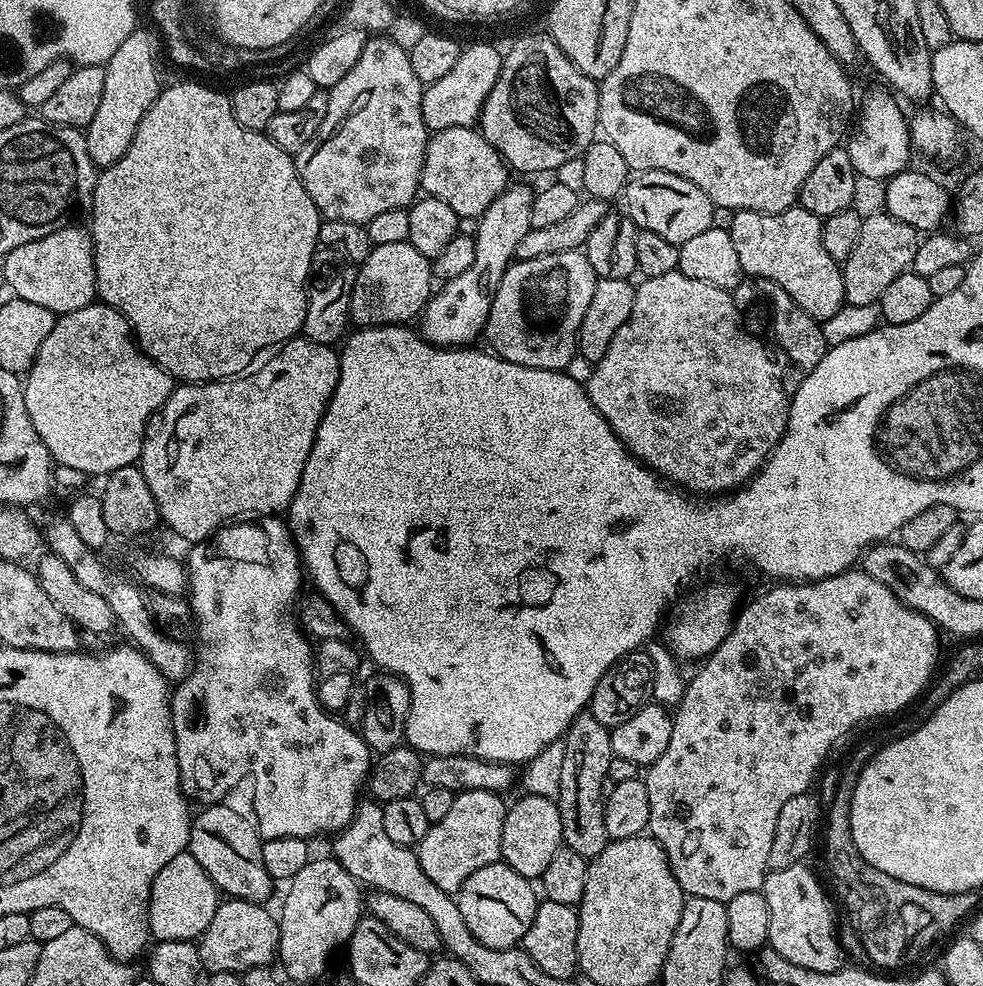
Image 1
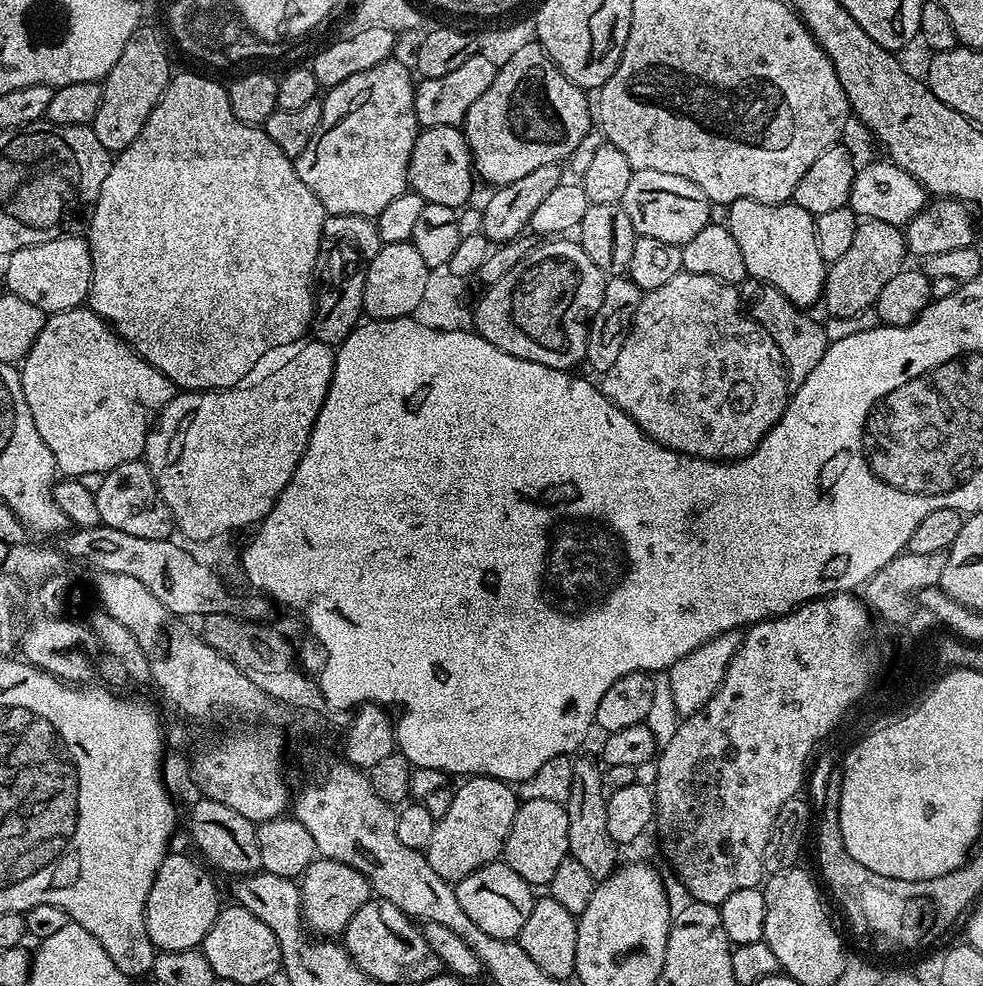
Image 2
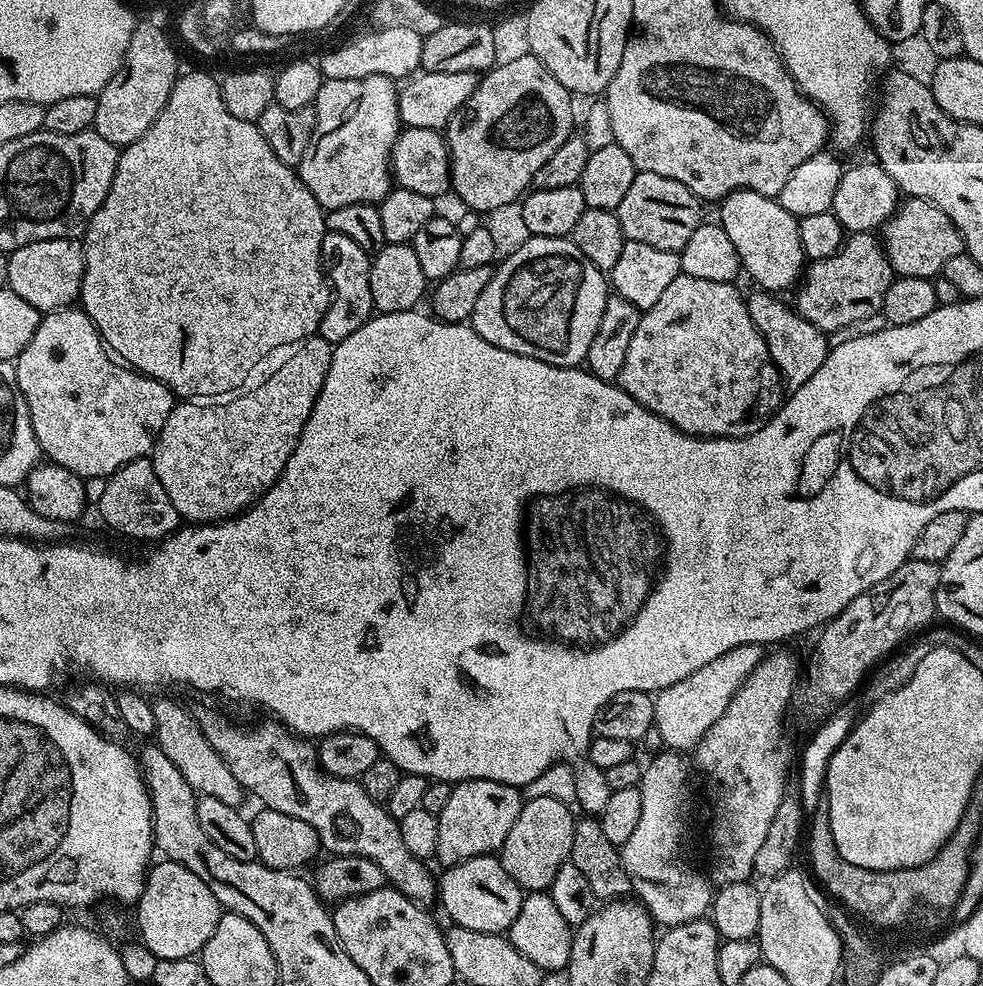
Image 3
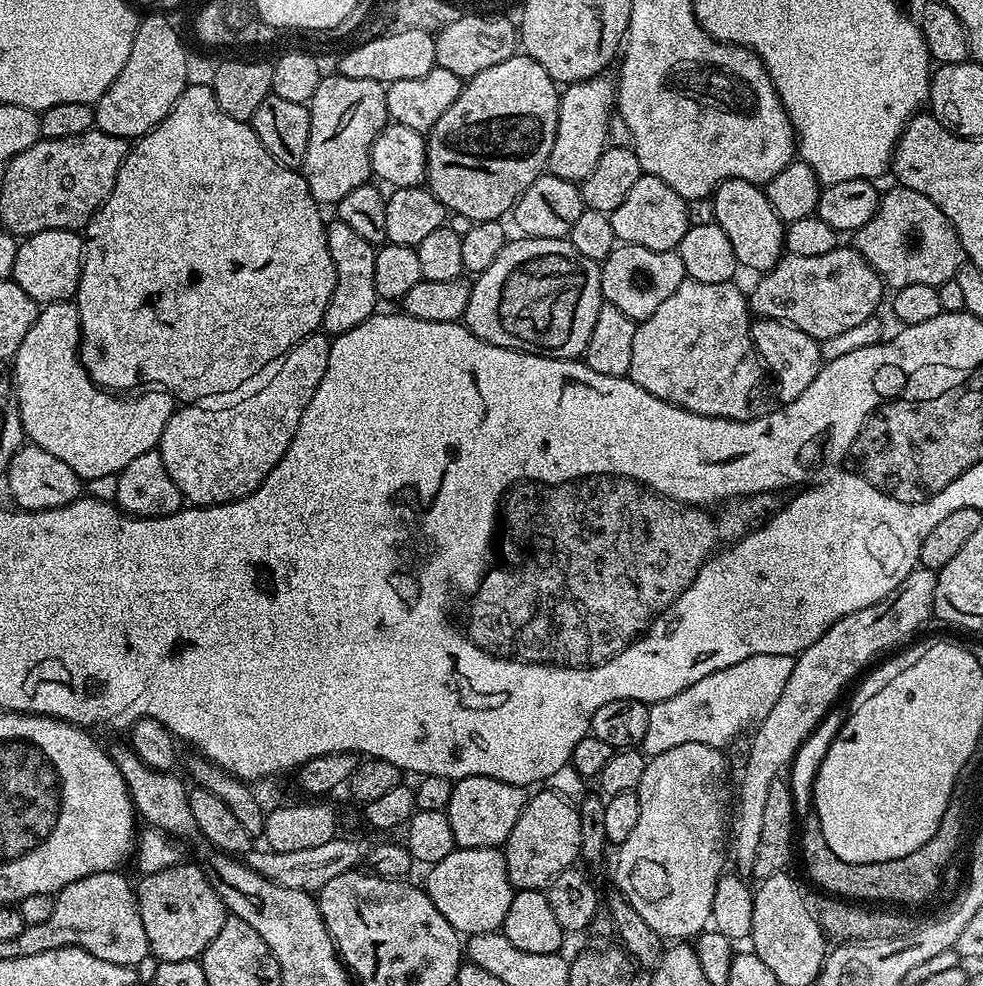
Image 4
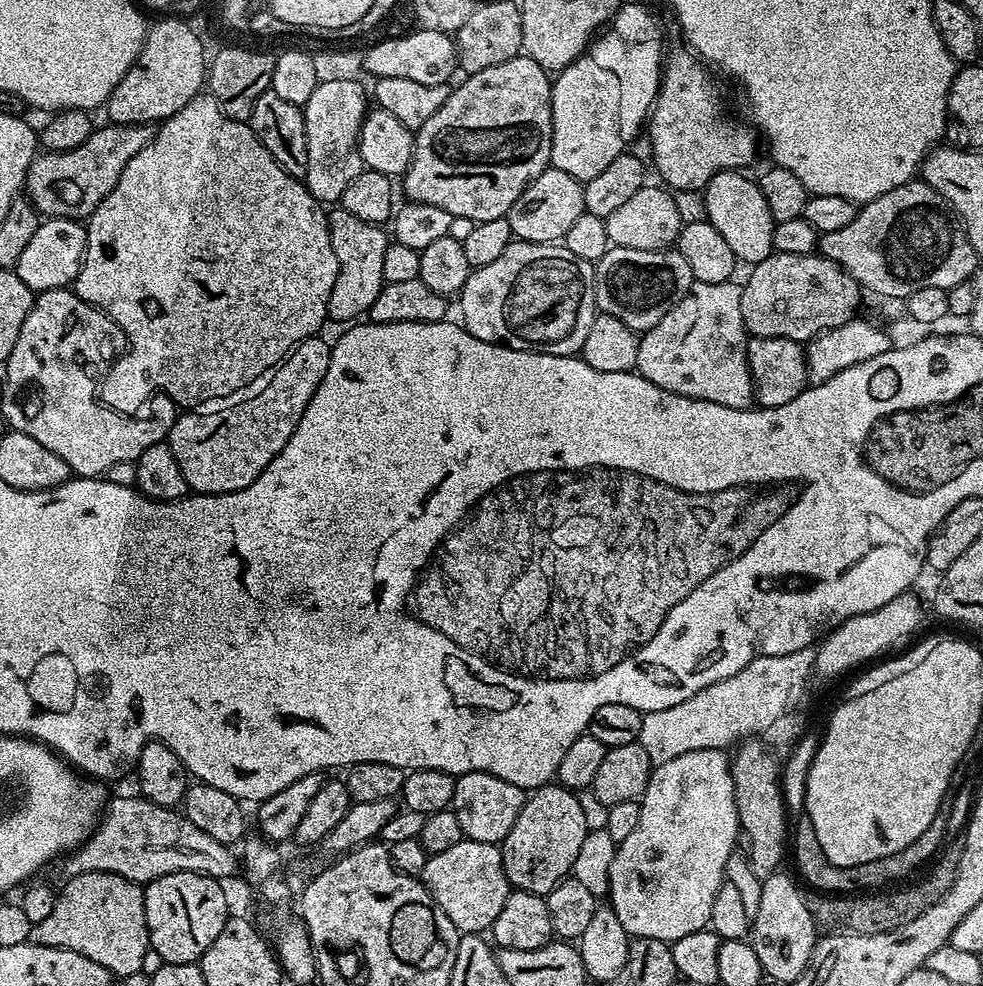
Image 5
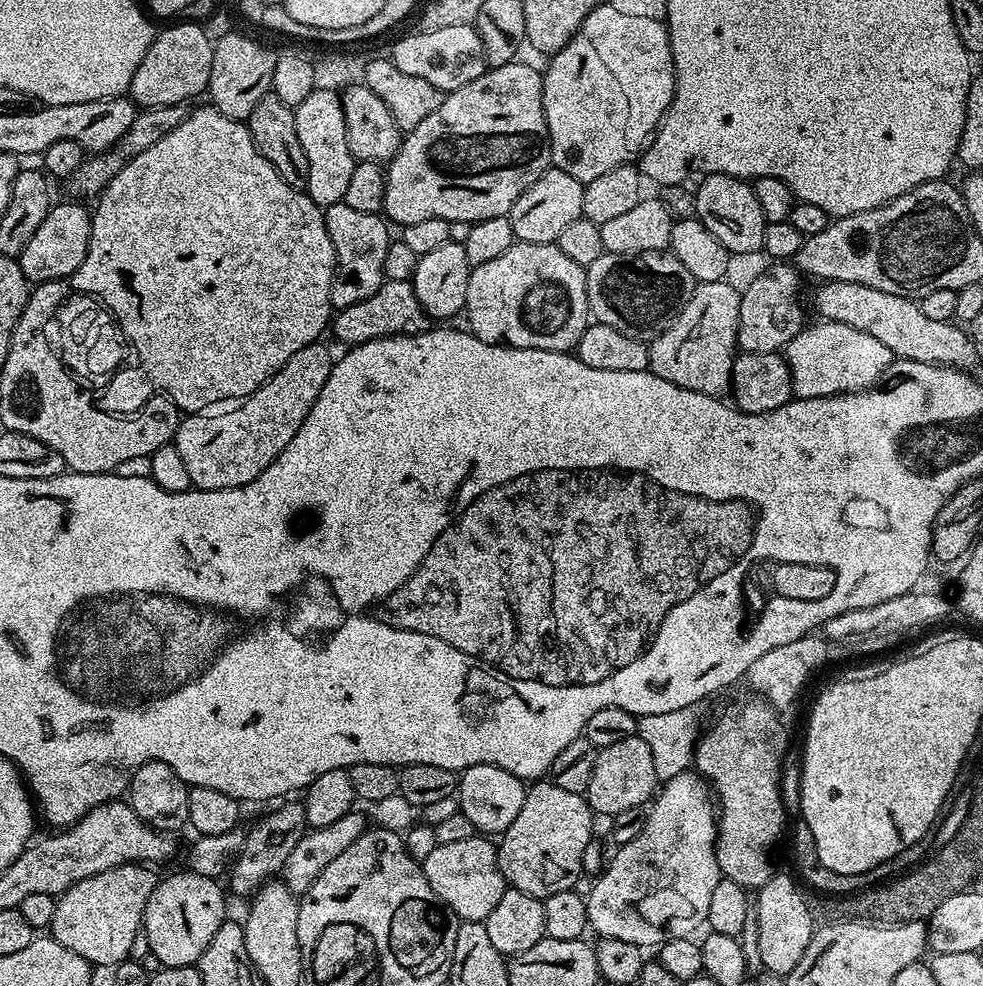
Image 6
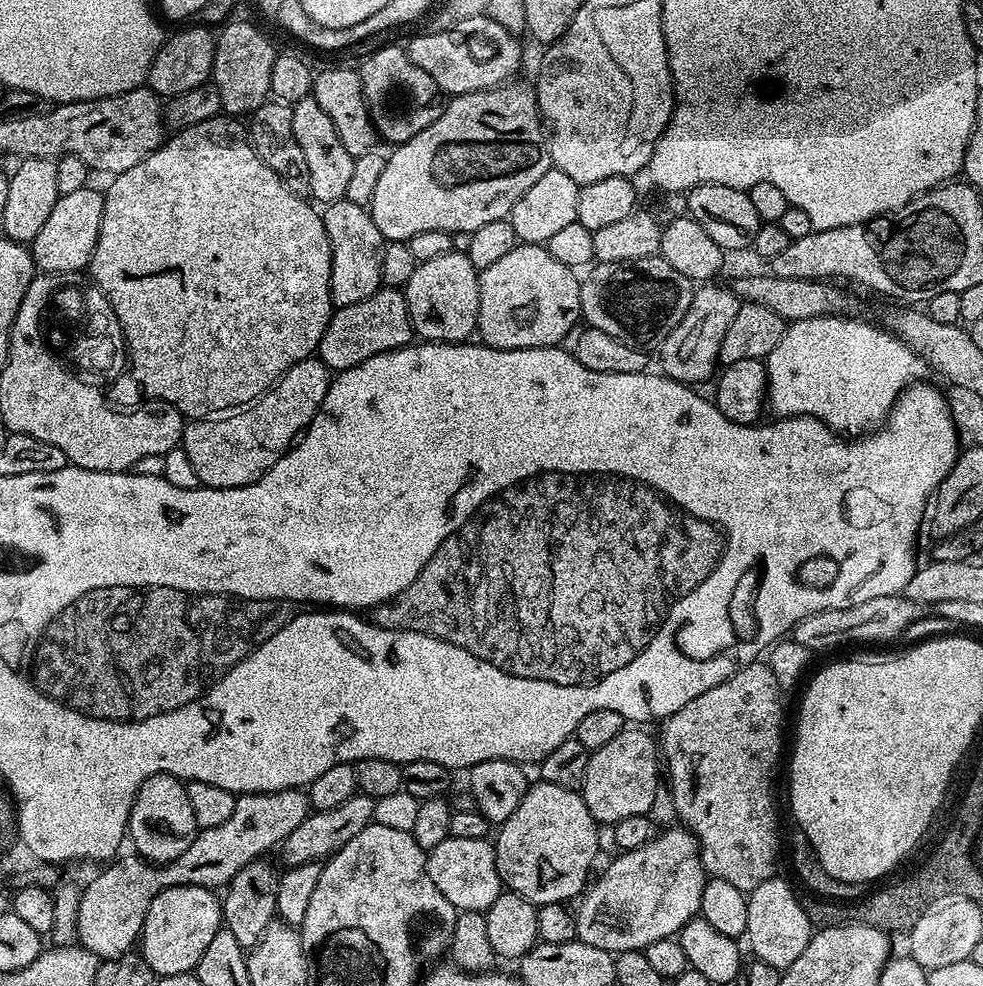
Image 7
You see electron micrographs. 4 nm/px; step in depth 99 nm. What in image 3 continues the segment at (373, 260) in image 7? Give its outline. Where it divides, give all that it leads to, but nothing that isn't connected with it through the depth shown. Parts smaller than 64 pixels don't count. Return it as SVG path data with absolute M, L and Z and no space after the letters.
M325 231L322 238L322 254L320 263L324 265L324 274L328 287L332 290L332 300L328 304L326 314L320 323L320 335L327 344L333 346L342 343L354 330L358 330L367 321L372 319L374 309L370 298L370 266L372 256L362 250L346 234L334 234Z

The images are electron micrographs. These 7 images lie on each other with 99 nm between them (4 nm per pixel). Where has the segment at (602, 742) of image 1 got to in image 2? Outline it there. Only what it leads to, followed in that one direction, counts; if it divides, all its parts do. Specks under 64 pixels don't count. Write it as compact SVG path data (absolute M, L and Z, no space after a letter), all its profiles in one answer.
M573 759L573 781L566 807L570 822L570 838L568 839L568 855L581 864L590 878L597 882L605 880L610 873L616 871L618 846L614 838L610 838L610 830L606 826L606 785L602 779L602 768L592 760Z

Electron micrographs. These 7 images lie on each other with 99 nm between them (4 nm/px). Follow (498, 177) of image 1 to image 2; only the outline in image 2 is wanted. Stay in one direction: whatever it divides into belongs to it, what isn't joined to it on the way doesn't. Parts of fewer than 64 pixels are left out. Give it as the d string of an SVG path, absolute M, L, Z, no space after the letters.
M457 126L425 128L417 135L410 154L408 183L411 191L419 194L425 204L450 206L461 209L469 203L474 181L472 151L464 140L464 133Z

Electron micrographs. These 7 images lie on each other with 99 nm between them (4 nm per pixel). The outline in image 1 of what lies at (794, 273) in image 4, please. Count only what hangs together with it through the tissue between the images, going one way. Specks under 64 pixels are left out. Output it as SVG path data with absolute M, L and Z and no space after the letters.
M877 210L867 213L862 222L862 230L858 230L858 242L854 242L854 250L850 250L850 258L842 261L845 301L854 306L875 305L882 290L886 290L886 286L890 286L898 274L911 269L920 242L921 237L914 229L888 212Z

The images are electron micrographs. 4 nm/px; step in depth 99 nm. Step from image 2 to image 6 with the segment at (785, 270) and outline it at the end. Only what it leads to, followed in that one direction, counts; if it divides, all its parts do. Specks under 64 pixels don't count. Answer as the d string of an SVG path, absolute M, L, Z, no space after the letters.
M710 172L703 177L700 185L695 185L696 214L695 219L701 220L726 246L730 254L736 252L740 256L748 256L751 252L759 253L764 247L765 219L762 214L762 206L758 206L758 198L754 194L752 184L747 180L739 180L737 176L731 176L725 172Z

